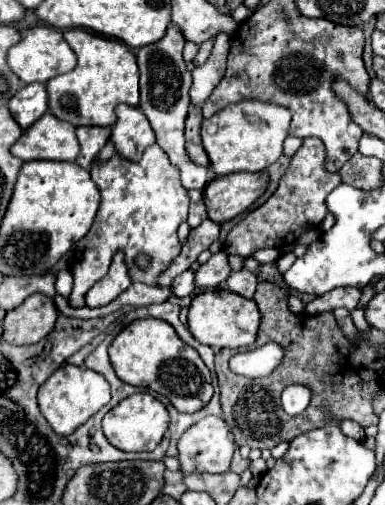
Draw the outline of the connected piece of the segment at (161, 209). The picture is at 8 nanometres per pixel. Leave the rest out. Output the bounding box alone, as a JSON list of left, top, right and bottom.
[70,143,188,307]

